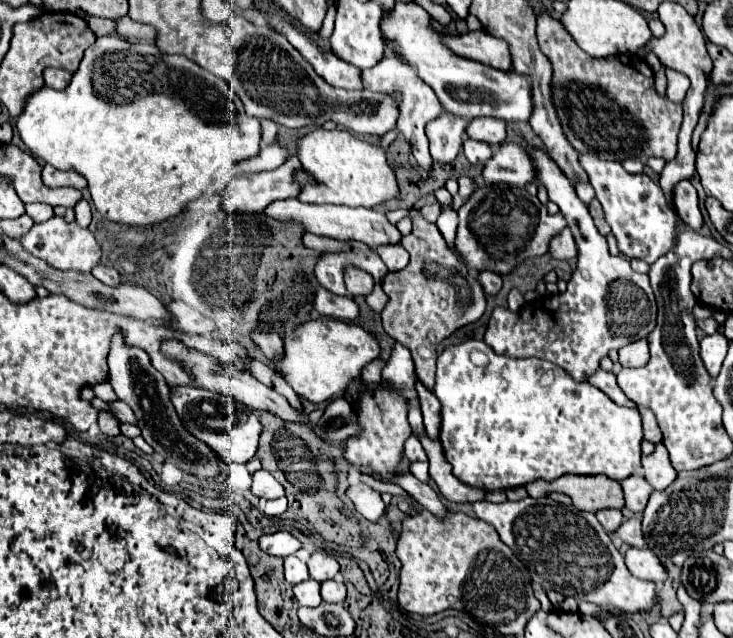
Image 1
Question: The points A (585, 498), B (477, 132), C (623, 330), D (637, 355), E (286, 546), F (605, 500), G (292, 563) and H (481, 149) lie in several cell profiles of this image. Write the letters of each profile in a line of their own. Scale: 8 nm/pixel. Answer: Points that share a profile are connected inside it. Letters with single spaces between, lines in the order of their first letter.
A F
B
C
D
E
G
H

